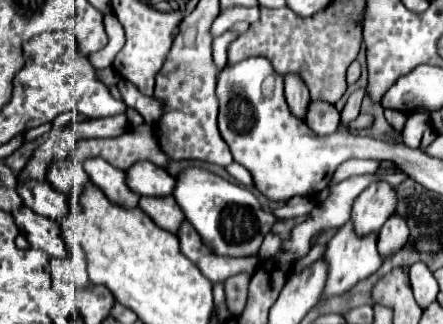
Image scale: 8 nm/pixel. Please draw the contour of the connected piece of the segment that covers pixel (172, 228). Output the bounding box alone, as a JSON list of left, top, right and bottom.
[139,196,185,234]

